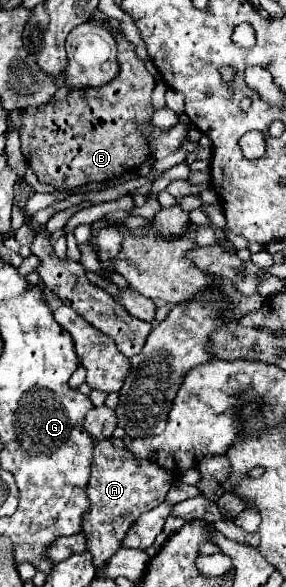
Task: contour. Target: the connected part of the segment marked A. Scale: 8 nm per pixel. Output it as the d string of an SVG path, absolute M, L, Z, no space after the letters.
M111 438L97 440L93 446L91 478L85 486L89 498L89 510L83 516L83 532L87 534L87 550L93 554L93 564L99 568L121 546L125 532L143 512L153 510L165 500L165 494L173 486L173 476L149 460L137 460L129 450L115 448Z

